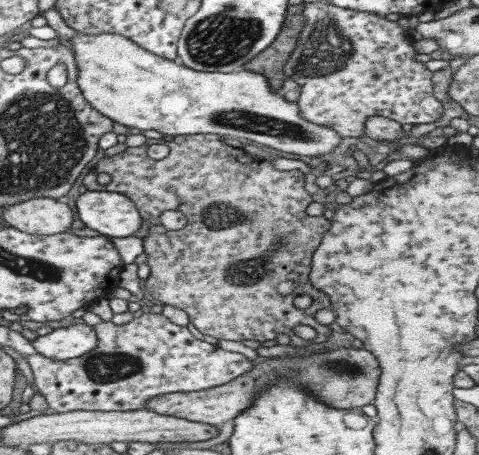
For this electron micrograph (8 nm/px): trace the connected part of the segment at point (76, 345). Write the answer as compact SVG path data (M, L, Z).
M86 323L60 327L44 336L38 336L32 345L44 357L67 360L83 356L98 345L94 326Z

